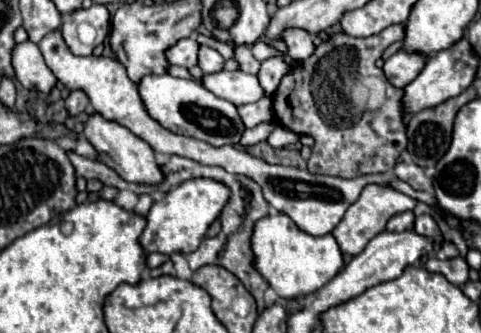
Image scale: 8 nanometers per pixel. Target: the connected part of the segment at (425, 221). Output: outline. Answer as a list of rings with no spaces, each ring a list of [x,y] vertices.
[[[428,214],[416,216],[414,230],[416,230],[418,234],[422,234],[422,236],[428,236],[434,244],[438,244],[438,242],[442,240],[442,234],[440,234],[440,230],[438,230],[438,226],[436,226],[434,218],[432,218],[432,216],[428,216]]]

